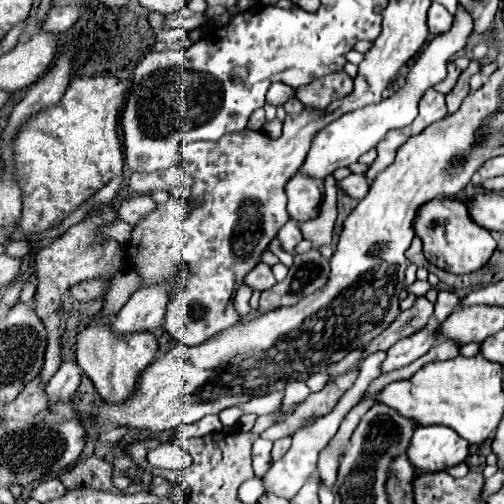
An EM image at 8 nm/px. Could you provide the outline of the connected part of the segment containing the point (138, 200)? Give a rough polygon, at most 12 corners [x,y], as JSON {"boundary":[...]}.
{"boundary":[[137,195],[119,205],[119,217],[134,226],[157,203]]}

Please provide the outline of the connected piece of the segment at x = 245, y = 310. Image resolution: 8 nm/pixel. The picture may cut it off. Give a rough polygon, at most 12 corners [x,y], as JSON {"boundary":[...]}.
{"boundary":[[241,287],[233,299],[241,319],[249,317],[251,289]]}

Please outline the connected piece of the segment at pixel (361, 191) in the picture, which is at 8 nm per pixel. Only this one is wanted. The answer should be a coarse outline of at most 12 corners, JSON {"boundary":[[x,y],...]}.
{"boundary":[[351,173],[337,187],[353,199],[363,199],[371,181]]}

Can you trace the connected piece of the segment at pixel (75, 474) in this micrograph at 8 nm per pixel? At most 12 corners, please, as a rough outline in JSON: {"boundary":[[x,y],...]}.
{"boundary":[[89,457],[61,475],[67,489],[89,487],[119,493],[113,465]]}

